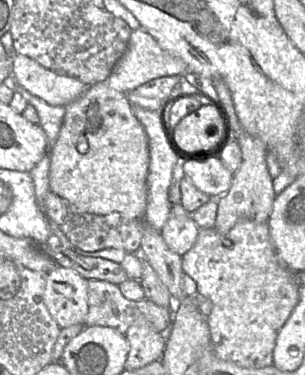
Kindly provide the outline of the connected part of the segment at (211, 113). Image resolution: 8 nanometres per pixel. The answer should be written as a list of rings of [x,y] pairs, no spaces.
[[[205,104],[174,126],[174,140],[185,151],[208,150],[222,135],[222,120],[217,109]]]

